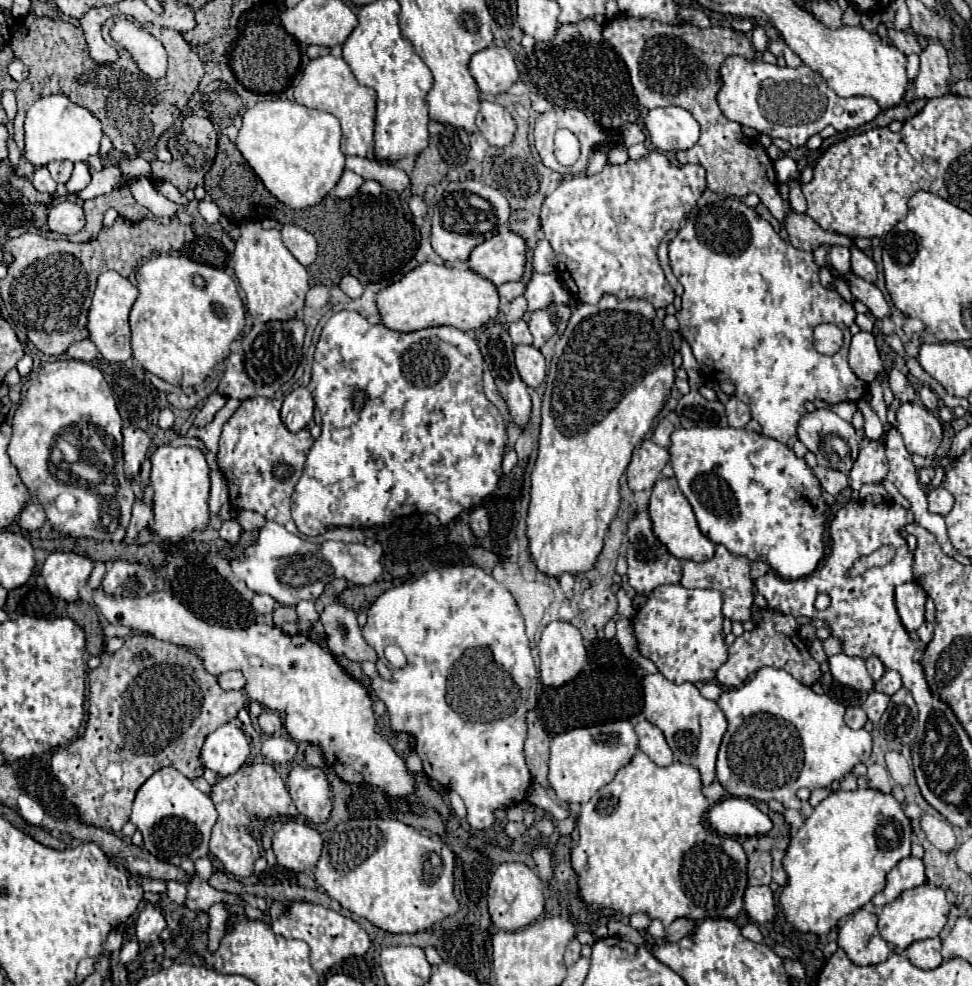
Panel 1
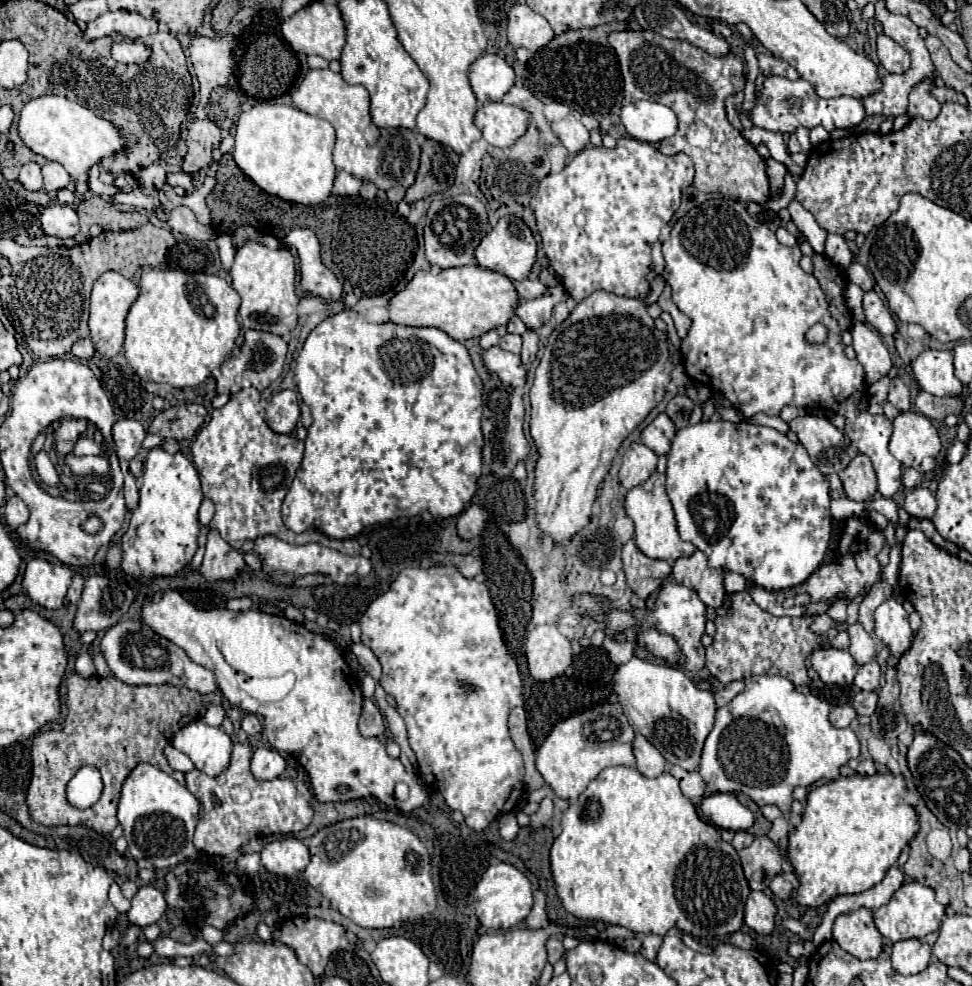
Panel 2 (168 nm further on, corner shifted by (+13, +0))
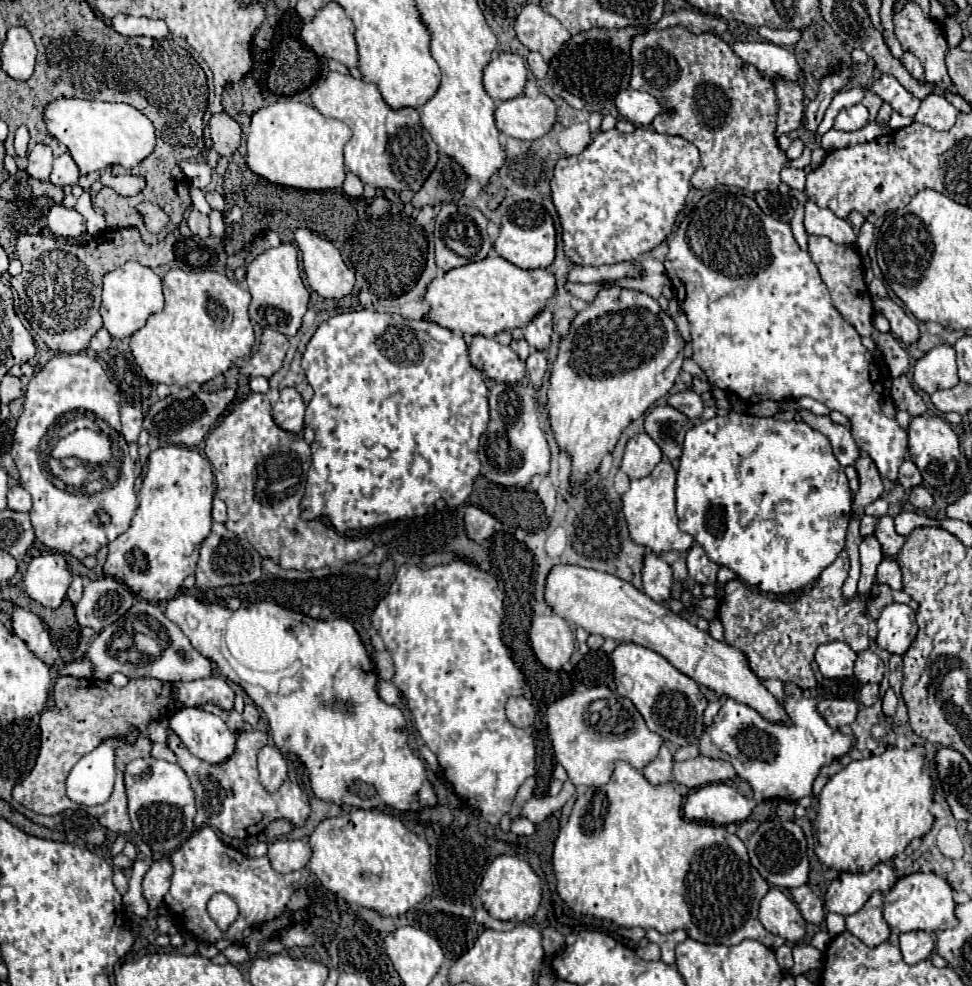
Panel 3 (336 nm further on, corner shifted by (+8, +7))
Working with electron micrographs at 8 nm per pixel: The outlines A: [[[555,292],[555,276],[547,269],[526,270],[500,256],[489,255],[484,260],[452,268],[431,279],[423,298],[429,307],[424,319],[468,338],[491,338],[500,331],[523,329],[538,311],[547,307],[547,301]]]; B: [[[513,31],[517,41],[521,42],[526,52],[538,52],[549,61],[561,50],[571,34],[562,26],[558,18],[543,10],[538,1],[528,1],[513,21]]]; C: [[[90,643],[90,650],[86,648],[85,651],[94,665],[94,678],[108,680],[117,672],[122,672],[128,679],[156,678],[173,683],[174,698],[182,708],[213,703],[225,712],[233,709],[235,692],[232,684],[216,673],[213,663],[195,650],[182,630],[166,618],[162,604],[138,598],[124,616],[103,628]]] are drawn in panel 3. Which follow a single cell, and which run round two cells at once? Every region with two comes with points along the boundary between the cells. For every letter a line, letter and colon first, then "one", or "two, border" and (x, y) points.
A: one
B: one
C: two, border (216, 673), (191, 681), (177, 681), (173, 683)

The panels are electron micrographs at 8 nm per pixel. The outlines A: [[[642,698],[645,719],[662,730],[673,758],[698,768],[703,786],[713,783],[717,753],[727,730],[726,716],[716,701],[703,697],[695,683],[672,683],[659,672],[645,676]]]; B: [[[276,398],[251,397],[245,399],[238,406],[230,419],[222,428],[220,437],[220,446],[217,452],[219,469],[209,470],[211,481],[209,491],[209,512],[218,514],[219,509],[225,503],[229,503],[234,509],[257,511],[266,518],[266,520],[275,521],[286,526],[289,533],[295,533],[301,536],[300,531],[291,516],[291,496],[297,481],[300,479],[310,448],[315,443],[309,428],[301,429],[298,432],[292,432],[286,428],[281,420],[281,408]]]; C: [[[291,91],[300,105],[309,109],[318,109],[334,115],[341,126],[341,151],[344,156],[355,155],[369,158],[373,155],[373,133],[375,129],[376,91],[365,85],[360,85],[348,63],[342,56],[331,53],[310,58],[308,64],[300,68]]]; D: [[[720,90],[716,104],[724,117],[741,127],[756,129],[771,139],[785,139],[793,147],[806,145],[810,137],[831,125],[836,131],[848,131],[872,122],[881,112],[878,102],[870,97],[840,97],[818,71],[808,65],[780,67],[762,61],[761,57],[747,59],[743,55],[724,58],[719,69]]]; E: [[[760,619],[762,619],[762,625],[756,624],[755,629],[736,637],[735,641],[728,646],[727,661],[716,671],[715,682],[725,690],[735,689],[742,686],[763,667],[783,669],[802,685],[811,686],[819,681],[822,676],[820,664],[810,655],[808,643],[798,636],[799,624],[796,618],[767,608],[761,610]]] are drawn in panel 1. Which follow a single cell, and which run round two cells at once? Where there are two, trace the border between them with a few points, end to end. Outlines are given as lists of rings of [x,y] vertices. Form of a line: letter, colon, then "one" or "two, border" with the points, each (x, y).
A: one
B: two, border (219, 468), (227, 484), (229, 501)
C: one
D: one
E: one

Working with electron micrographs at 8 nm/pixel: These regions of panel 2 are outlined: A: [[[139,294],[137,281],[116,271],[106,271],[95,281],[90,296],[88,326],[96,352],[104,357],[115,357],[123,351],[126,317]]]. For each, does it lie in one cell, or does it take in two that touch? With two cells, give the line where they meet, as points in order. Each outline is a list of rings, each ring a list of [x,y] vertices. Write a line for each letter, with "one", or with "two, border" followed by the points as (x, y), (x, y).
A: one

